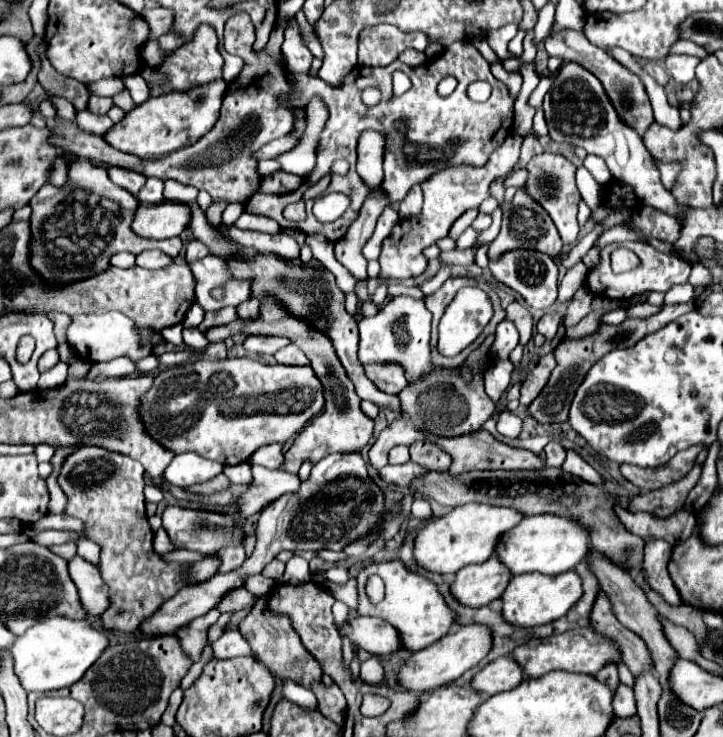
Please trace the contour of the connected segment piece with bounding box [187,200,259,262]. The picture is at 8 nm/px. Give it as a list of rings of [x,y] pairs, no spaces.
[[[195,200],[189,202],[187,206],[191,210],[189,230],[199,242],[209,246],[211,254],[217,254],[219,258],[225,258],[225,260],[243,260],[243,262],[251,262],[259,254],[255,248],[235,242],[229,236],[227,224],[211,224]]]

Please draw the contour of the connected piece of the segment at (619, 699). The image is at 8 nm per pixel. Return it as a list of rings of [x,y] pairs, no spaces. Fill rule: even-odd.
[[[619,684],[615,688],[615,694],[613,694],[613,710],[621,718],[635,714],[635,698],[633,698],[633,690],[629,686]]]

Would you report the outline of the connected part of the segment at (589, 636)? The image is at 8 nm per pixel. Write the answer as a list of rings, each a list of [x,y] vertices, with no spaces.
[[[575,628],[565,634],[555,634],[549,638],[531,638],[523,646],[517,646],[513,650],[513,660],[521,666],[523,674],[529,678],[543,676],[553,670],[565,670],[565,672],[577,672],[577,674],[595,674],[603,664],[607,662],[619,662],[619,650],[615,642],[609,638],[593,632],[591,628]]]

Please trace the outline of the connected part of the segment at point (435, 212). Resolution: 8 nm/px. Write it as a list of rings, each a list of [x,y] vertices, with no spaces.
[[[471,164],[447,166],[437,174],[433,174],[431,178],[423,180],[421,188],[425,192],[425,204],[419,214],[419,224],[409,230],[407,226],[409,222],[403,220],[395,226],[395,230],[383,242],[383,252],[379,256],[381,280],[391,280],[391,278],[407,280],[407,278],[421,276],[427,270],[427,258],[423,250],[433,246],[437,240],[445,238],[457,216],[461,216],[469,208],[479,208],[479,204],[489,196],[489,188],[481,184],[481,174],[477,172],[477,166],[471,166]]]

